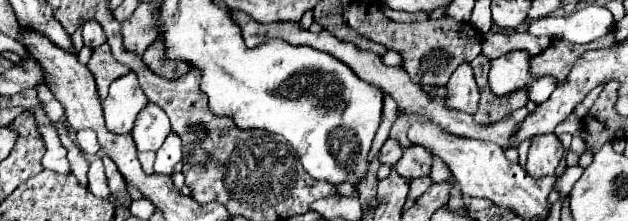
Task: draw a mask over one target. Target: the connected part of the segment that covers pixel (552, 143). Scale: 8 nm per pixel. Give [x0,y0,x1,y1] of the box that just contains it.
[526,134,564,178]

